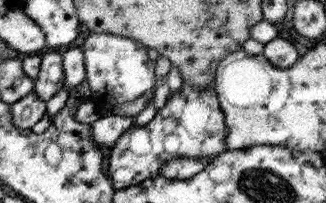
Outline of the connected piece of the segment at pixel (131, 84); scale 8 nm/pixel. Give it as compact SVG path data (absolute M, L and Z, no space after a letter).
M90 32L82 43L86 79L92 90L90 100L103 113L110 113L118 104L139 99L157 83L155 62L148 57L148 49L138 42L113 33Z

